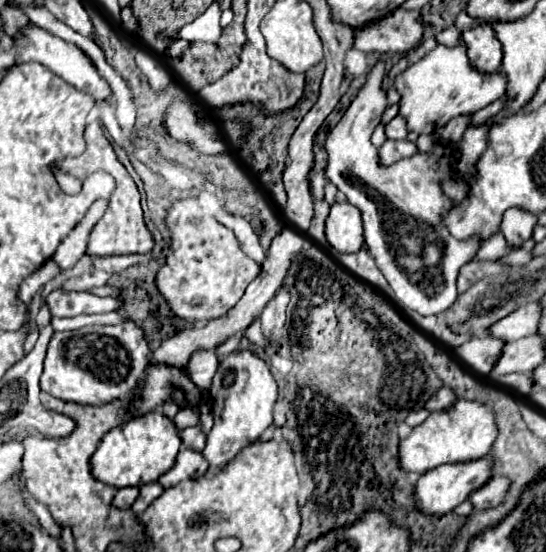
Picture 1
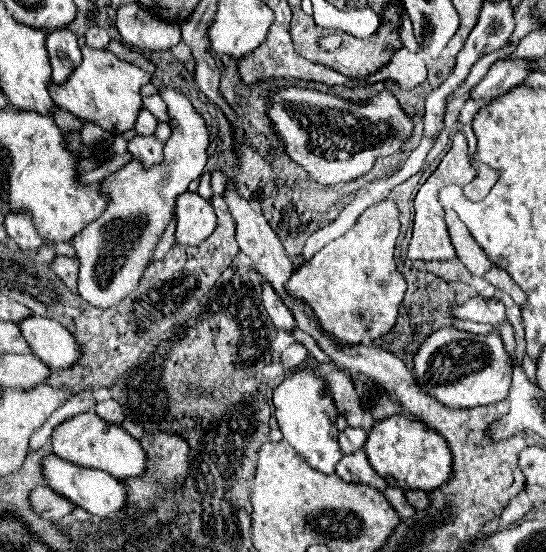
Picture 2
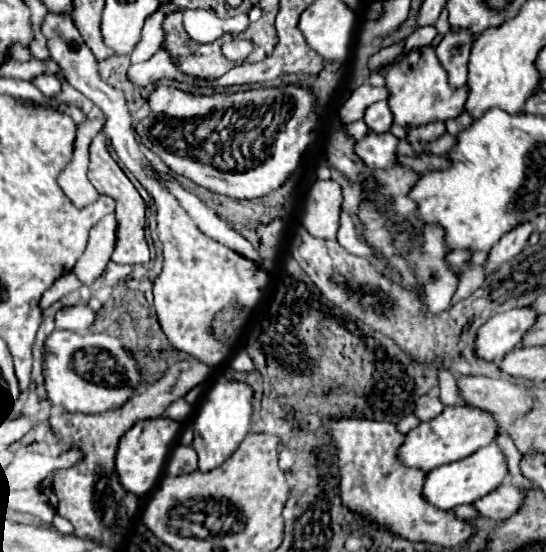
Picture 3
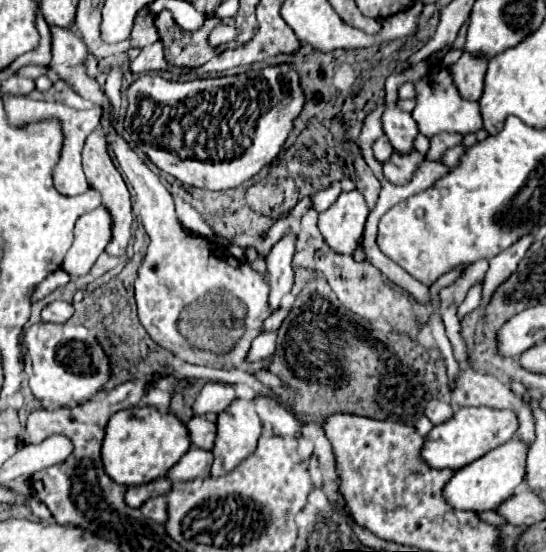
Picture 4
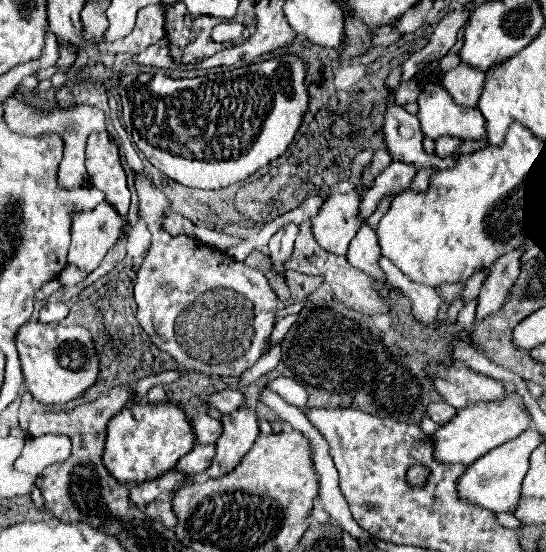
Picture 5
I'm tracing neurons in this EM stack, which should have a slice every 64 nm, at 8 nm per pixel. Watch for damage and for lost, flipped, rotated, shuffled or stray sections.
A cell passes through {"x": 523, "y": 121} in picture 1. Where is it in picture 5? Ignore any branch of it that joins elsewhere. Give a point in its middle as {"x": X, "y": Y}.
{"x": 493, "y": 200}

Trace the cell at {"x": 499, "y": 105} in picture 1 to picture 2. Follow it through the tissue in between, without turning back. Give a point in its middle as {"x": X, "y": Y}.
{"x": 69, "y": 123}

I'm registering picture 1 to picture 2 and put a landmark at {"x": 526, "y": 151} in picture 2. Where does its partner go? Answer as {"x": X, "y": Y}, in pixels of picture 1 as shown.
{"x": 27, "y": 142}

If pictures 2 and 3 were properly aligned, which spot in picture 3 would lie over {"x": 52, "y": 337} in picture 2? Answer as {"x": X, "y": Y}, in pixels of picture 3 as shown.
{"x": 486, "y": 334}

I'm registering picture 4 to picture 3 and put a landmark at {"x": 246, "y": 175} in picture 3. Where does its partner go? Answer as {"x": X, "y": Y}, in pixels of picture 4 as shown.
{"x": 224, "y": 166}

